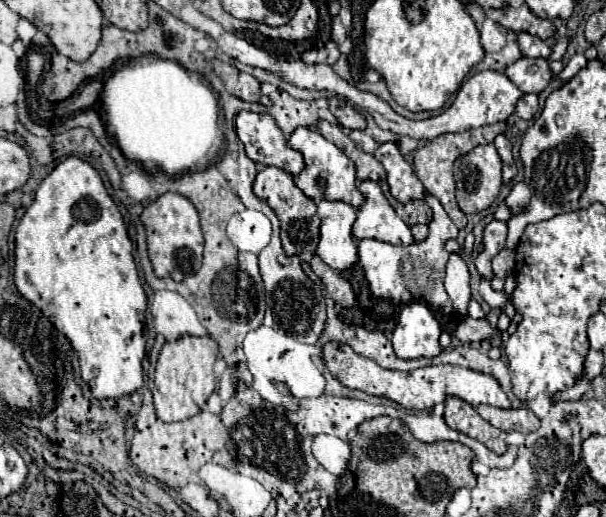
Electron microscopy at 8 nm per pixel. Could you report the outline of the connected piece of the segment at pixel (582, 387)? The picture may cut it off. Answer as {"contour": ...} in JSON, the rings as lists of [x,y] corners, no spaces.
{"contour":[[[582,378],[582,380],[578,380],[578,384],[574,384],[572,388],[558,392],[558,394],[554,396],[554,404],[556,404],[556,402],[564,402],[564,400],[580,400],[586,392],[588,392],[588,388],[586,388],[586,378]]]}

